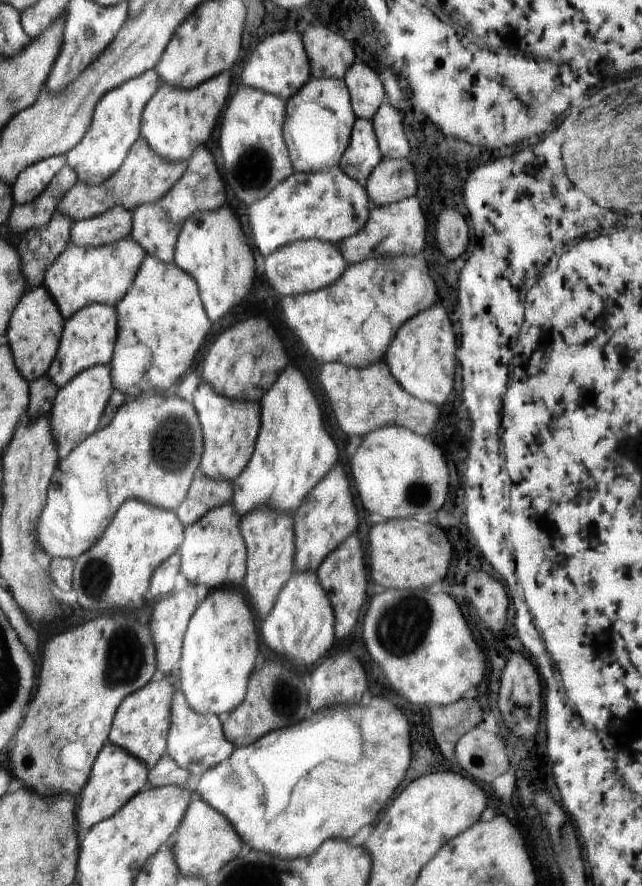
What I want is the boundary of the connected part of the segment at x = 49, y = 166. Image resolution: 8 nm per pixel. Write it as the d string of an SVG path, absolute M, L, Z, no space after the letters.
M58 155L35 162L34 165L28 166L22 173L19 173L16 182L13 184L17 204L23 205L39 197L66 164L67 158L65 155Z

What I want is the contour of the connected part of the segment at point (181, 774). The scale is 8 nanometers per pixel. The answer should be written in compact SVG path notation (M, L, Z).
M166 752L160 760L148 771L147 787L161 787L164 785L176 785L182 788L194 786L194 780L190 772L178 766L172 757Z

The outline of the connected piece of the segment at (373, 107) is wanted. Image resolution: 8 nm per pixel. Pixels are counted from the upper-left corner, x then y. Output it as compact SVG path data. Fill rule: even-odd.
M356 60L347 70L343 81L349 90L355 116L372 120L386 96L378 74L365 63Z

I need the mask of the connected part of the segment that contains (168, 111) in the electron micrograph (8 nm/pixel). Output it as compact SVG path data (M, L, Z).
M226 70L187 91L171 89L160 84L142 114L142 136L158 156L173 163L188 163L194 152L204 148L206 142L210 140L218 114L226 106L228 94L230 72Z

